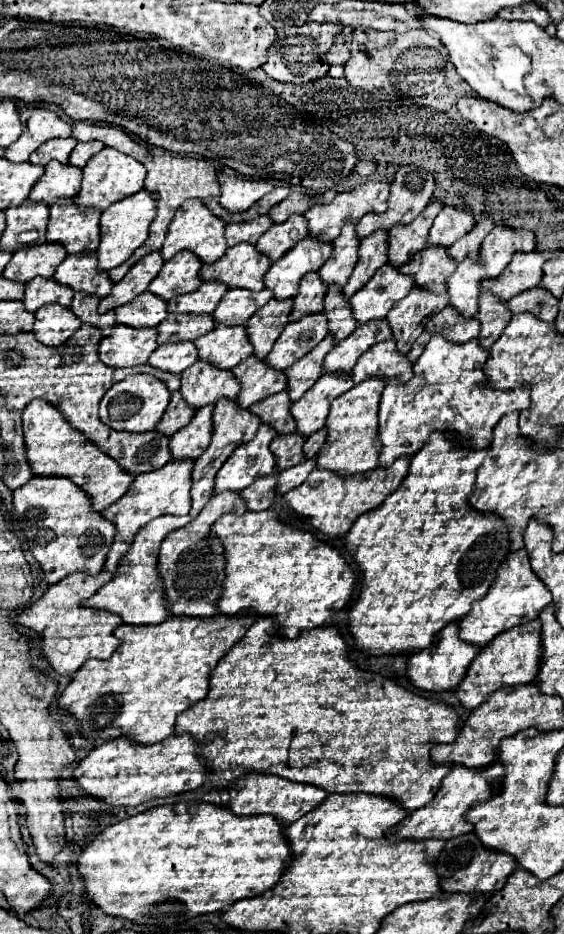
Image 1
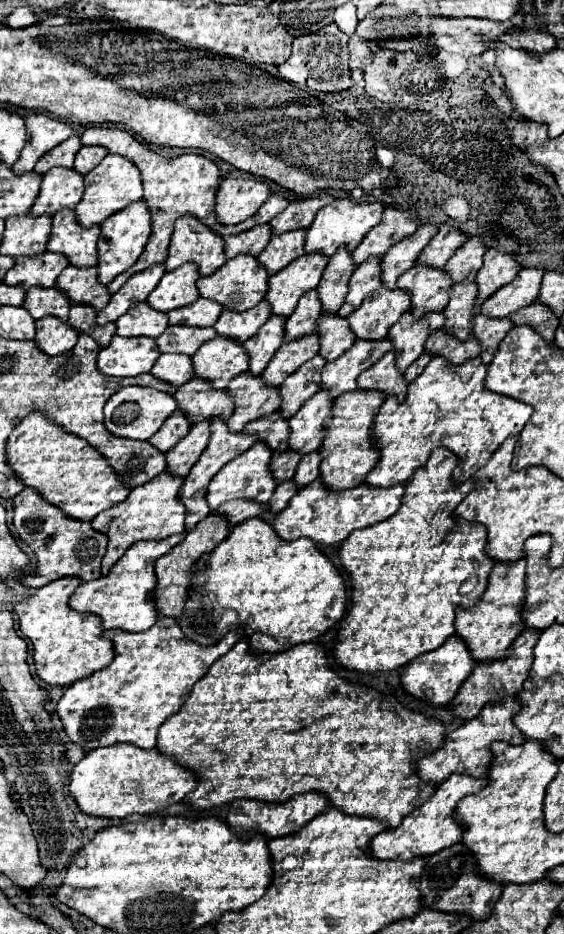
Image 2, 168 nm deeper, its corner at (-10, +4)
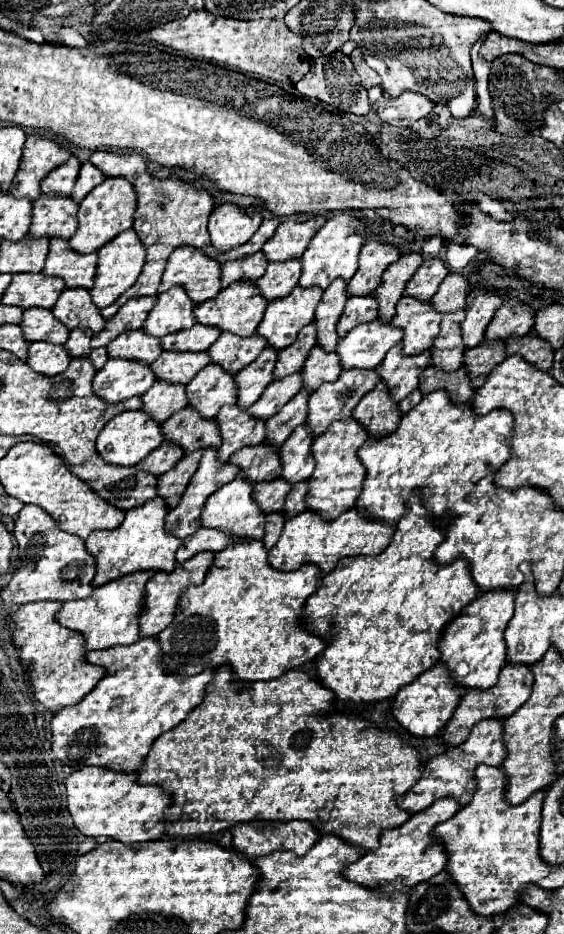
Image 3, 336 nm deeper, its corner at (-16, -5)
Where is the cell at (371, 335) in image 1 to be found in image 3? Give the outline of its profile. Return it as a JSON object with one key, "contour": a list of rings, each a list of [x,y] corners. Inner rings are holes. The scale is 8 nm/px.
{"contour":[[[360,368],[344,370],[336,382],[324,382],[320,390],[312,392],[308,402],[306,424],[312,428],[312,434],[320,436],[330,426],[330,422],[350,418],[360,398],[372,390],[376,382],[380,382],[376,370]]]}

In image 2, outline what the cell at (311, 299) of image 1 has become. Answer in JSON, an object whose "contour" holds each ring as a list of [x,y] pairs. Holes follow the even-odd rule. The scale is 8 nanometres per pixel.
{"contour":[[[308,291],[300,301],[294,313],[284,325],[284,341],[296,341],[306,335],[314,335],[316,321],[322,315],[322,305],[316,291]]]}

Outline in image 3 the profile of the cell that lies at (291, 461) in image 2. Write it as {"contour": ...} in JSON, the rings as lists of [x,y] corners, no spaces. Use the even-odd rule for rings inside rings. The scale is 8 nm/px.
{"contour":[[[274,478],[270,482],[258,482],[254,486],[254,494],[256,500],[260,502],[260,508],[264,508],[266,514],[270,514],[272,510],[282,510],[284,508],[284,500],[286,494],[290,492],[292,484],[284,478]]]}

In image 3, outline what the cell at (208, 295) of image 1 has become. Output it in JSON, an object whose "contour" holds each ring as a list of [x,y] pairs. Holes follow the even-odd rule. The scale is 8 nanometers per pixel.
{"contour":[[[196,322],[192,328],[178,330],[178,332],[164,336],[162,348],[164,350],[200,352],[200,350],[208,350],[208,346],[212,346],[212,342],[216,342],[218,336],[220,336],[220,330],[216,330],[216,326],[200,326]]]}

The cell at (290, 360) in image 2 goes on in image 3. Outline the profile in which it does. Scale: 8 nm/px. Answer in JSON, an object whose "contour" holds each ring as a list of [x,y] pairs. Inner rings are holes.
{"contour":[[[302,370],[282,380],[274,380],[262,396],[248,408],[248,412],[256,418],[270,418],[274,416],[298,390],[302,388]]]}

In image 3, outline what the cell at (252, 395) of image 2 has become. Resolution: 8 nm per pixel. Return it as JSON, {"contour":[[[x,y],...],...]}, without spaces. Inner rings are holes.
{"contour":[[[238,404],[224,406],[224,410],[216,414],[216,420],[222,432],[222,446],[218,450],[220,460],[228,460],[236,450],[260,444],[266,438],[266,420],[248,414],[248,410]]]}

